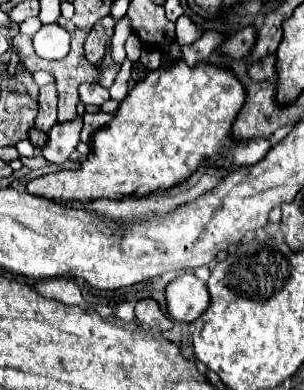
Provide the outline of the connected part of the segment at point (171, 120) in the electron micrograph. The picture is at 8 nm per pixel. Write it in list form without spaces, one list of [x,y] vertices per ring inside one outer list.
[[[181,61],[163,63],[157,71],[147,73],[143,81],[139,81],[127,97],[119,103],[119,109],[113,113],[109,125],[105,125],[97,135],[93,135],[89,155],[79,163],[77,169],[65,169],[59,173],[43,175],[25,183],[25,189],[33,195],[53,199],[53,201],[81,201],[89,203],[95,199],[121,199],[121,197],[145,197],[155,191],[171,189],[183,181],[187,181],[197,167],[237,167],[253,165],[267,155],[271,143],[264,138],[252,138],[247,141],[233,140],[229,127],[237,117],[237,111],[245,103],[245,89],[235,79],[235,75],[227,69],[199,63],[195,67],[187,67]]]

